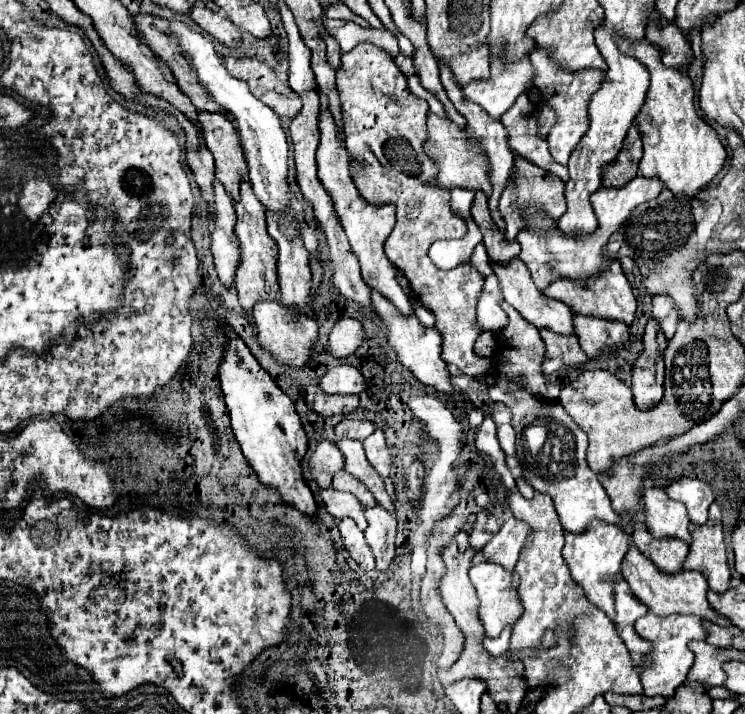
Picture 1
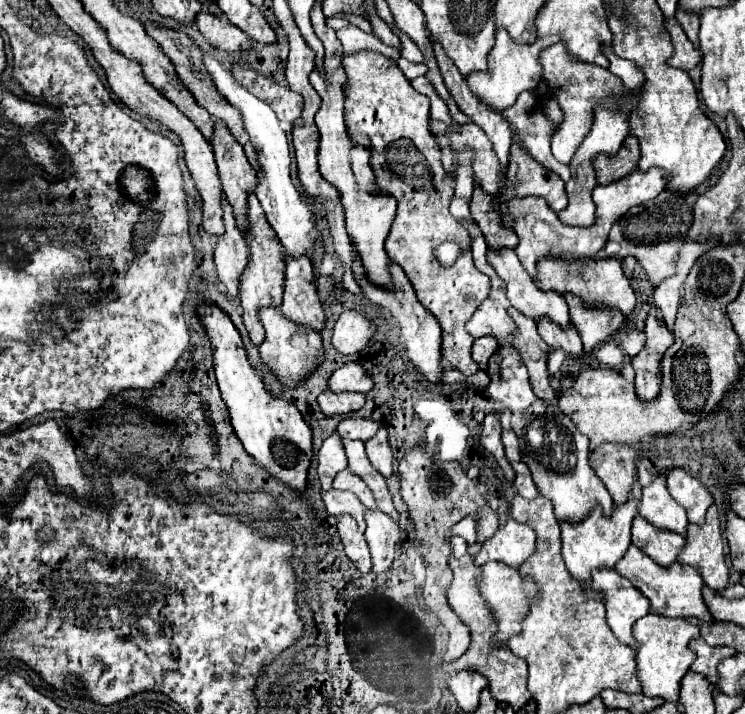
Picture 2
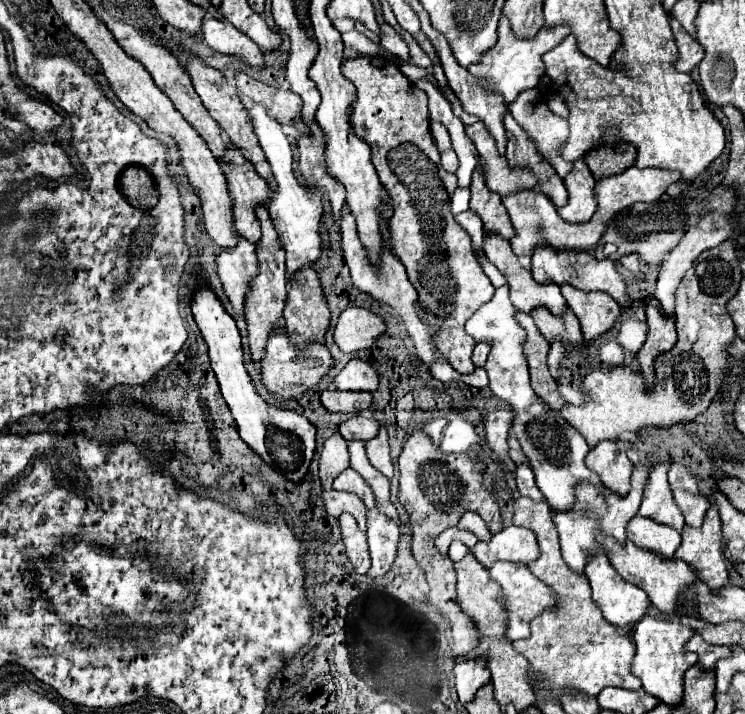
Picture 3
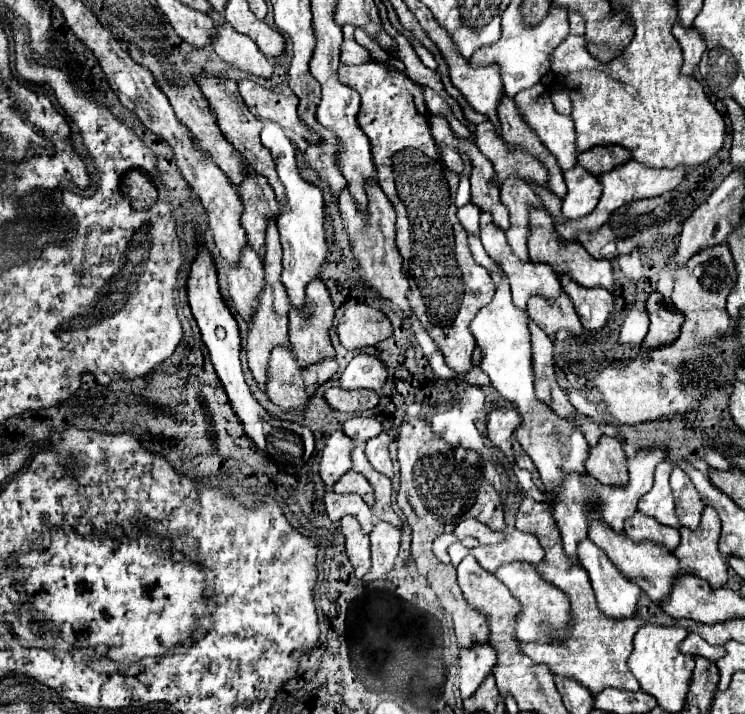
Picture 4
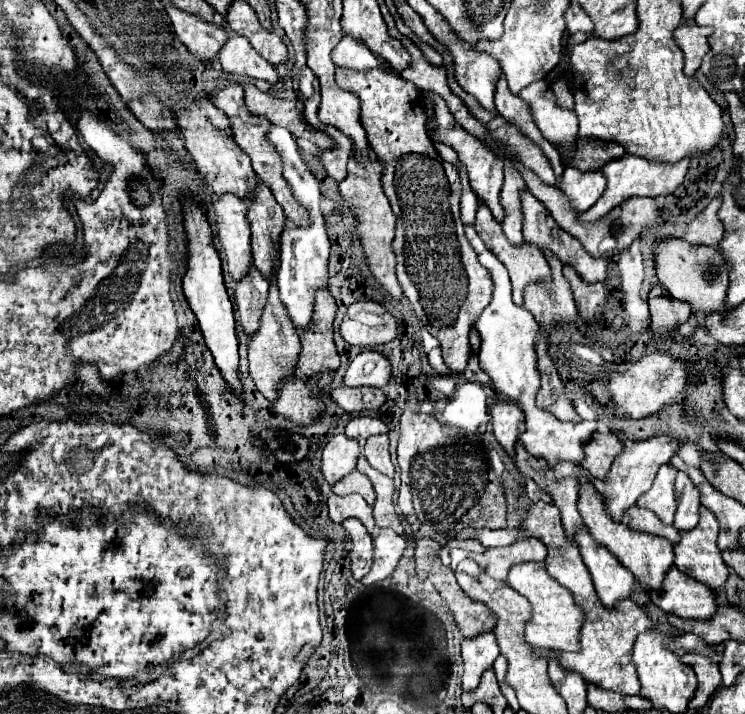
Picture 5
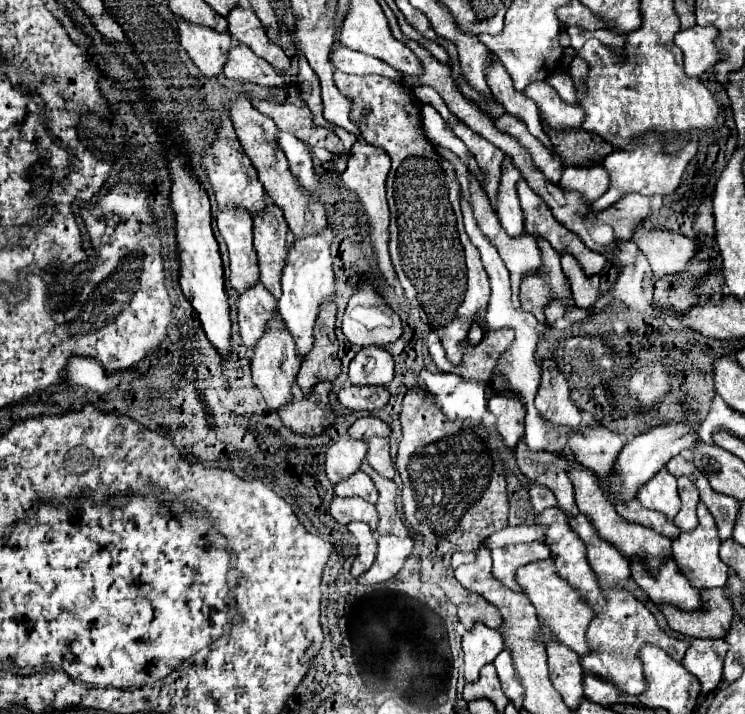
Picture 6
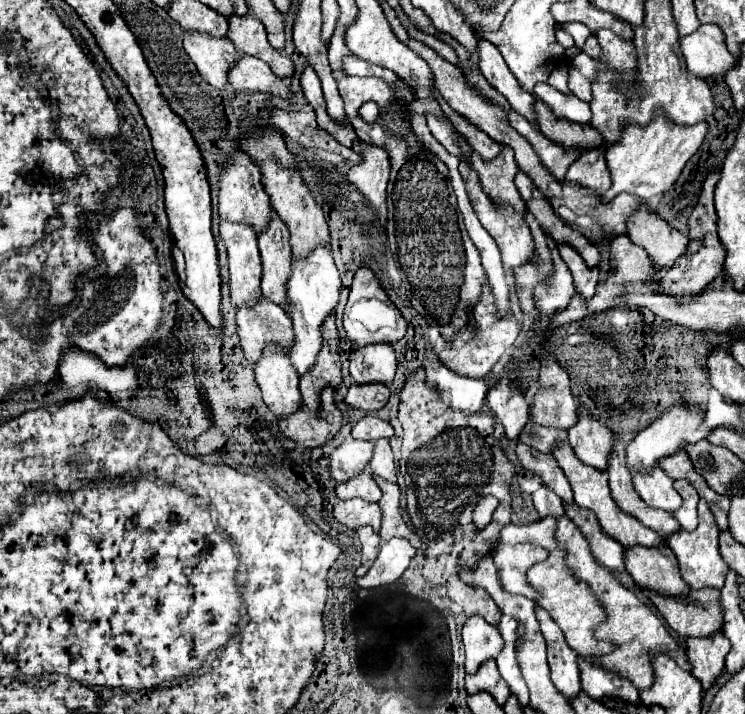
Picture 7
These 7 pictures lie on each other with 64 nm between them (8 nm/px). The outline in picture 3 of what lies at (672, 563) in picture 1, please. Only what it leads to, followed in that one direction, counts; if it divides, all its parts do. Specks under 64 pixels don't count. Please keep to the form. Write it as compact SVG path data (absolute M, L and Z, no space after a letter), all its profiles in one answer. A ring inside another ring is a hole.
M634 516L626 526L626 536L640 548L654 550L664 558L672 558L676 548L680 546L680 532L658 524L644 516Z

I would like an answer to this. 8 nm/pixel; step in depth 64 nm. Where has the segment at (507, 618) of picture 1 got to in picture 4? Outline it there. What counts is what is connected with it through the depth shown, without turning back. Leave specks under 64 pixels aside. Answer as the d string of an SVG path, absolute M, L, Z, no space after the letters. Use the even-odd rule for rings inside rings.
M506 564L496 570L496 578L508 586L508 590L520 600L522 612L518 618L518 640L520 642L536 642L536 644L558 644L564 640L564 634L568 630L568 624L572 622L570 612L570 600L560 588L554 584L548 584L536 570L534 564Z

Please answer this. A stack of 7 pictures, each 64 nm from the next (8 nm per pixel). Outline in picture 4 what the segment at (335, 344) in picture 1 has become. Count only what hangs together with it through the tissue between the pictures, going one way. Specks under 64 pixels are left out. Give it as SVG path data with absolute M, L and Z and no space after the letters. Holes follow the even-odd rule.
M352 304L338 324L338 336L348 350L358 350L390 338L392 324L376 308L368 304Z

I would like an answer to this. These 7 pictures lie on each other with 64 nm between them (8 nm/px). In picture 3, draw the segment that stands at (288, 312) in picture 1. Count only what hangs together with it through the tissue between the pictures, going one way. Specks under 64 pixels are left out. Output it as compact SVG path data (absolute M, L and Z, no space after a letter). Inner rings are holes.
M276 328L268 340L266 356L262 360L262 384L270 394L278 396L280 400L298 400L304 392L316 386L332 366L334 358L324 344L310 344L306 350L296 350L288 340L286 330Z

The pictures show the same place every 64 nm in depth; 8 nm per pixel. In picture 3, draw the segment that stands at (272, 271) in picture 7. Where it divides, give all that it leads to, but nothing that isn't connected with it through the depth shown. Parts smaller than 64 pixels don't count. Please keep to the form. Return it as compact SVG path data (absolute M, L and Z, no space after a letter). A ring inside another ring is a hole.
M234 146L228 148L228 156L224 156L220 166L224 168L230 194L234 198L236 230L248 242L258 244L262 230L256 218L256 208L266 206L272 196L268 182L254 172L252 164L248 164L248 160L244 160L244 156Z

